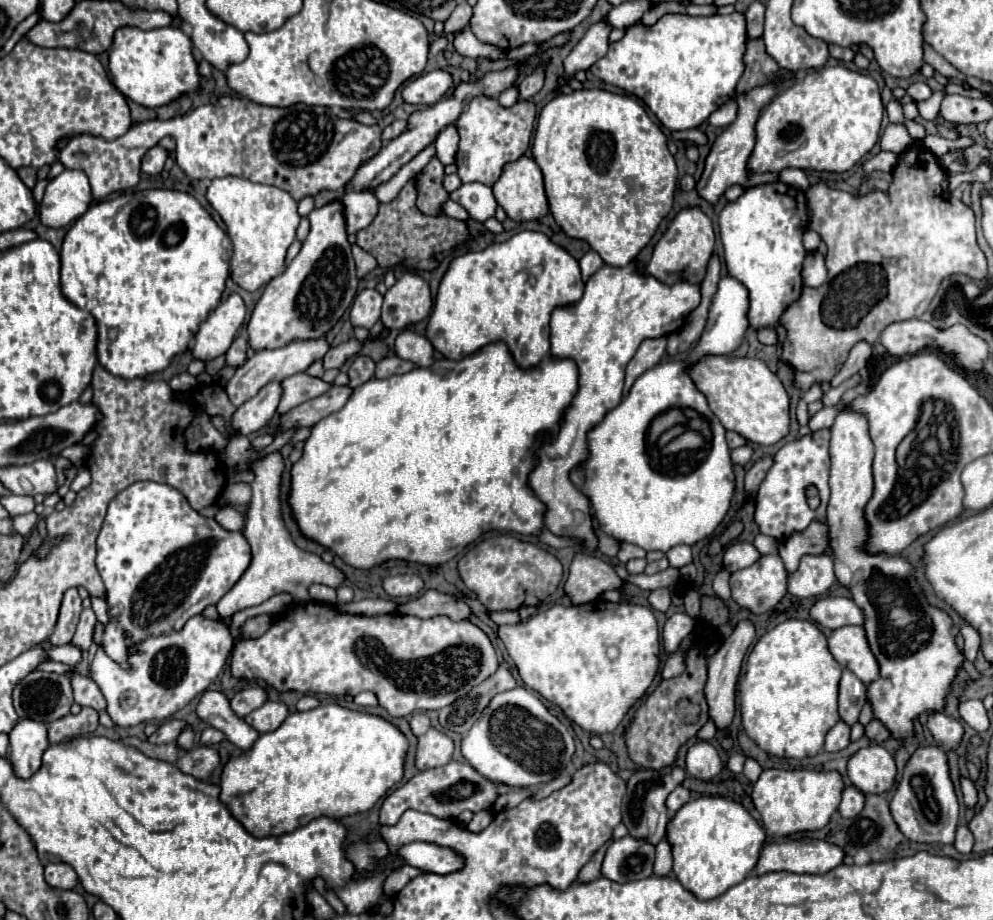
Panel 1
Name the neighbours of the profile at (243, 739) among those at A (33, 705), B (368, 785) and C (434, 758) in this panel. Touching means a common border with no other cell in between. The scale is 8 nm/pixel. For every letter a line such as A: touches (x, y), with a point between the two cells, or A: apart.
A: apart
B: touches (253, 744)
C: apart

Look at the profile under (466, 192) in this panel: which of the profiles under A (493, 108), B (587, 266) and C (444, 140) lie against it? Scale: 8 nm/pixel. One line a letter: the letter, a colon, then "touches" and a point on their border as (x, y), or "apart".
A: touches (478, 182)
B: apart
C: apart

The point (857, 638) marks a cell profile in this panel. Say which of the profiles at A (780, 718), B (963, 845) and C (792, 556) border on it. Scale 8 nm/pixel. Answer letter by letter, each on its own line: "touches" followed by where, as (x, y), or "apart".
A: touches (832, 654)
B: apart
C: apart

